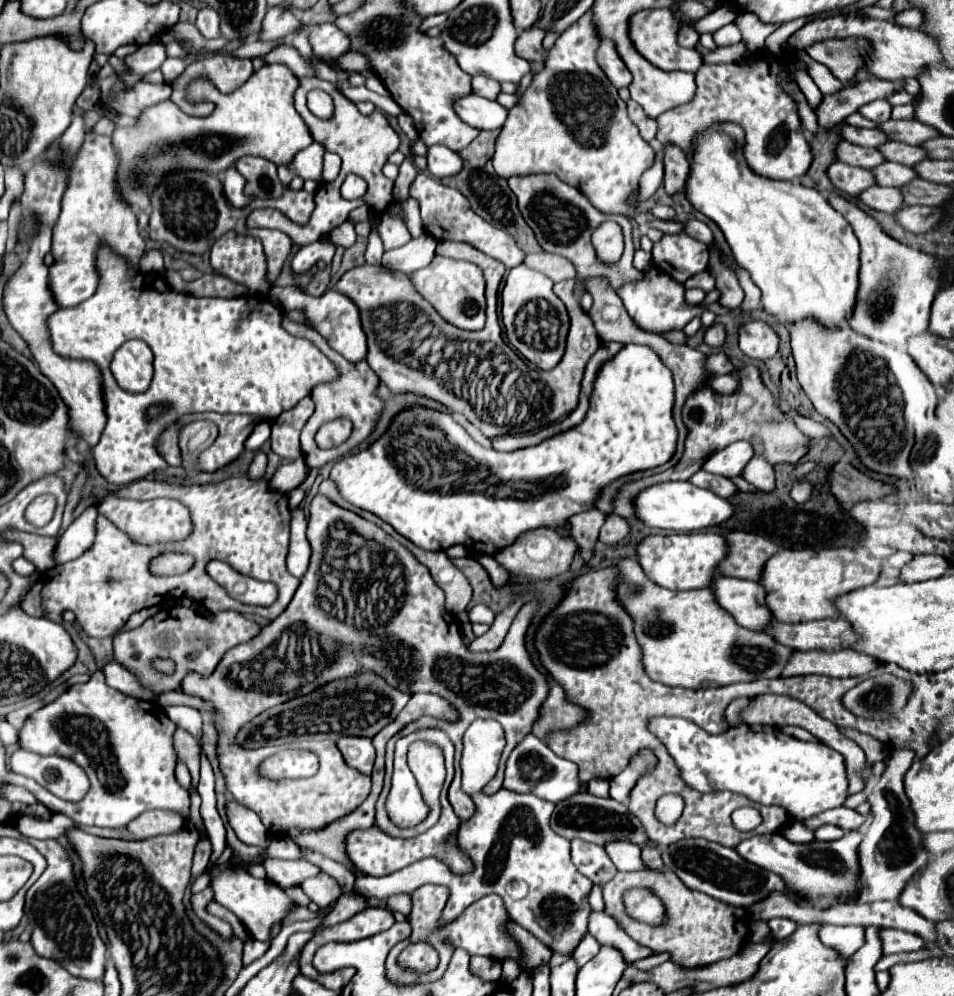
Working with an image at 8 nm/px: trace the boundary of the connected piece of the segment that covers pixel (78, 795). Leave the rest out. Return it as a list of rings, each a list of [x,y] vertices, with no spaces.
[[[16,750],[10,756],[10,766],[16,774],[34,778],[34,780],[52,792],[54,796],[78,802],[88,792],[90,782],[86,772],[74,764],[70,758],[60,756],[40,756],[26,750]]]

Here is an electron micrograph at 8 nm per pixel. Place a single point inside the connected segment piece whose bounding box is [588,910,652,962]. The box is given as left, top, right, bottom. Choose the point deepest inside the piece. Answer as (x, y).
(606, 931)

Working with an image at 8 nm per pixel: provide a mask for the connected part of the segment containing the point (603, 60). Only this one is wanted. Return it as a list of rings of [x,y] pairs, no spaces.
[[[608,40],[600,44],[596,60],[598,60],[598,66],[602,68],[602,72],[606,74],[606,78],[616,88],[624,88],[624,86],[630,84],[630,72],[626,72],[626,66],[622,64],[622,60],[618,58],[614,46]]]

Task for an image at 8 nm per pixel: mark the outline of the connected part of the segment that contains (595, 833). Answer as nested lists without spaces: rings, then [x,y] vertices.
[[[578,792],[576,796],[556,804],[550,818],[550,826],[554,828],[554,832],[564,836],[566,840],[580,838],[598,846],[606,846],[614,840],[626,840],[638,846],[644,846],[648,842],[642,822],[634,814],[630,814],[626,804],[620,804],[612,798],[598,798],[598,796],[592,796],[590,792]]]

